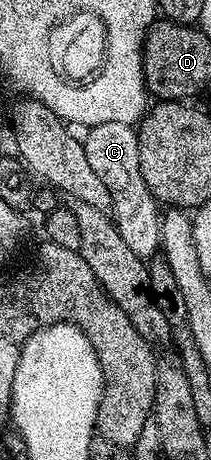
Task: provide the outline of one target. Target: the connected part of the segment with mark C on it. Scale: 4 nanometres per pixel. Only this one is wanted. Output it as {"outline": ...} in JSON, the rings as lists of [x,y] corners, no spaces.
{"outline":[[[104,123],[91,127],[83,144],[90,168],[94,168],[102,184],[106,184],[106,192],[110,192],[110,217],[116,223],[119,236],[135,255],[147,259],[159,251],[162,210],[150,188],[146,188],[146,180],[142,180],[142,168],[138,164],[139,139],[139,133],[131,125]]]}

